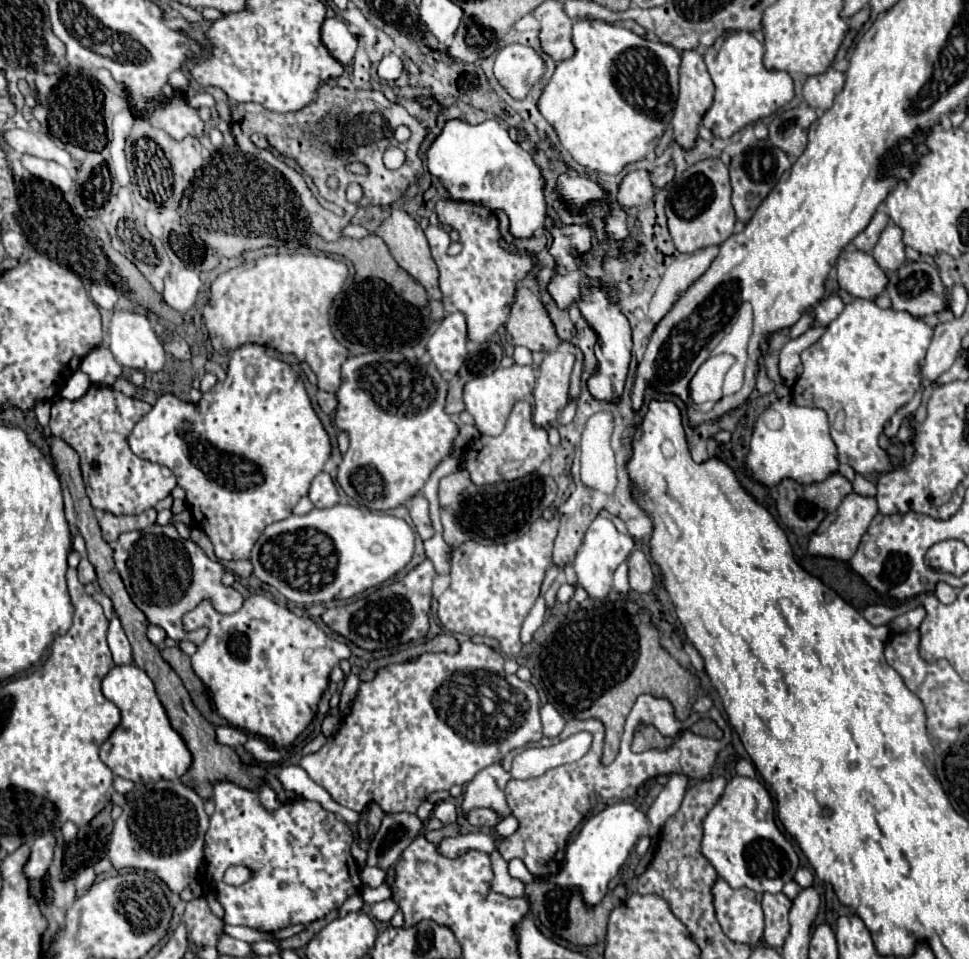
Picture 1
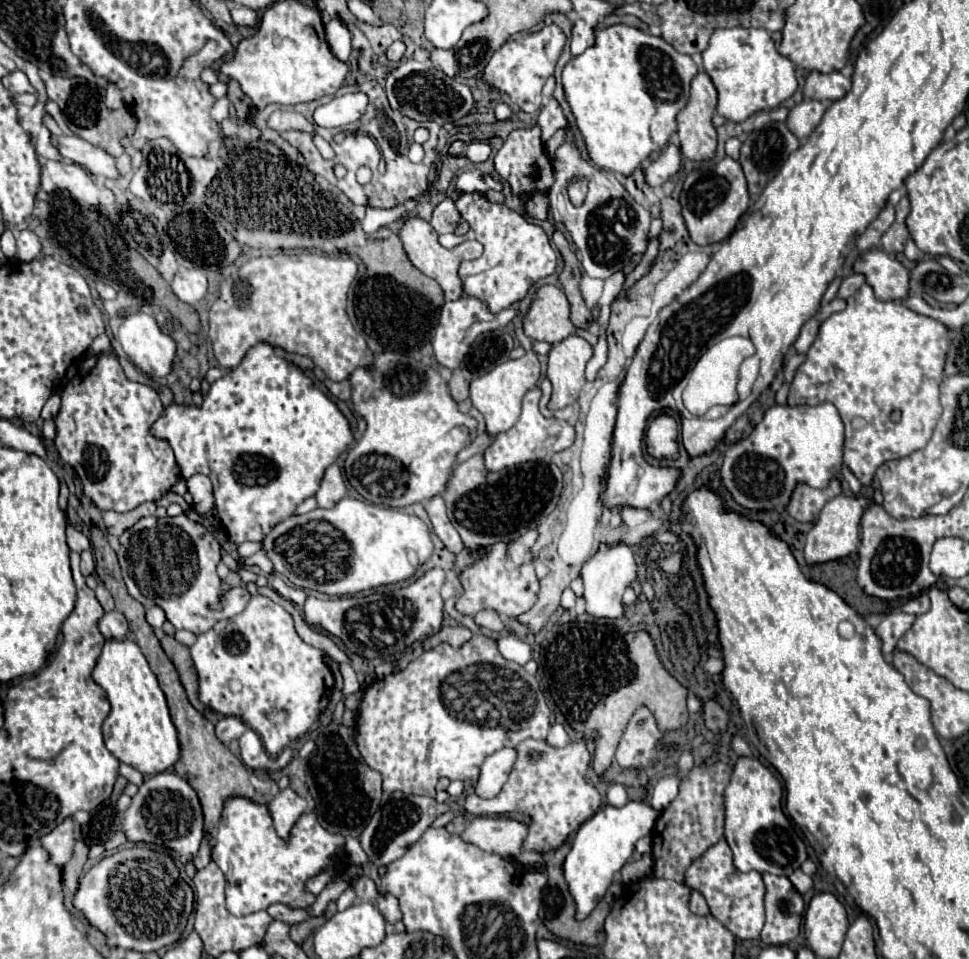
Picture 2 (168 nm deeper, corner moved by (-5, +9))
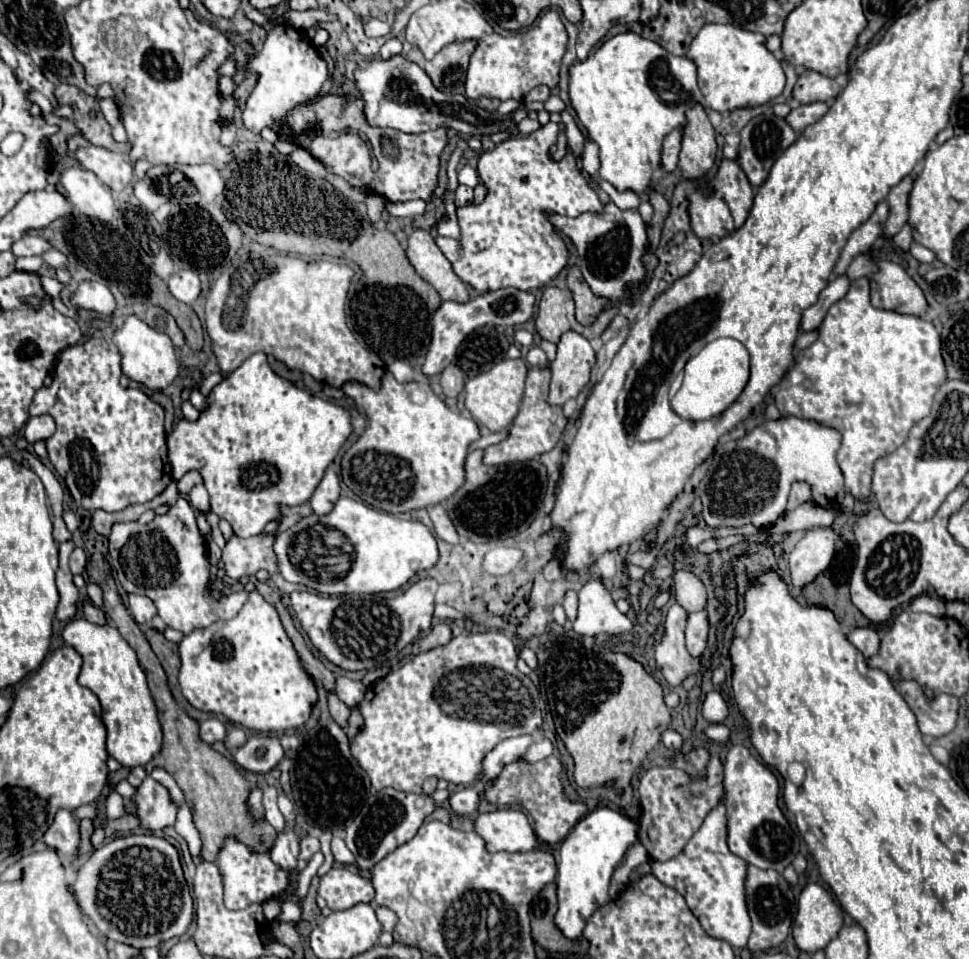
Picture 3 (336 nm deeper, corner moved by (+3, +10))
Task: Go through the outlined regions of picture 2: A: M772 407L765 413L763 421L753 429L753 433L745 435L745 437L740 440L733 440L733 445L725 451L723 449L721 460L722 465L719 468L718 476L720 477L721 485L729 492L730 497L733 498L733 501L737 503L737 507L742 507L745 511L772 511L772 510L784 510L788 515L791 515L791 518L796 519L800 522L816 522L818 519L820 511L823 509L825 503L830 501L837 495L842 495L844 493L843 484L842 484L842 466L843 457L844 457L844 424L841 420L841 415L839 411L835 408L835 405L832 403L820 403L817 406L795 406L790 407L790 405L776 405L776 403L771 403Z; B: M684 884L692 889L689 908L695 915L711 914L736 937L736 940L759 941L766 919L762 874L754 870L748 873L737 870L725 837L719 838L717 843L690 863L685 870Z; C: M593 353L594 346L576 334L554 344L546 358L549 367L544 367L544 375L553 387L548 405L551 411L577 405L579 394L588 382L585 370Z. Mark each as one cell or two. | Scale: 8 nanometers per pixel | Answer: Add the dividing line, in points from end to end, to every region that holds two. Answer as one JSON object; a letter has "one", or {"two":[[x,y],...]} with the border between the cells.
{"A":{"two":[[841,480],[834,478],[823,488],[800,483],[791,493],[785,510]]},"B":{"two":[[692,890],[696,890],[703,897],[710,913]]},"C":"one"}

